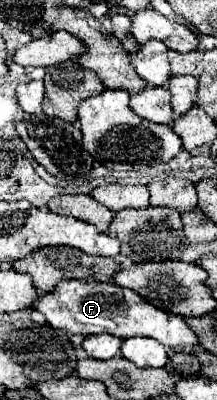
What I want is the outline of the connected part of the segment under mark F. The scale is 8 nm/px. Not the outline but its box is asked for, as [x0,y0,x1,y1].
[34,280,200,350]

